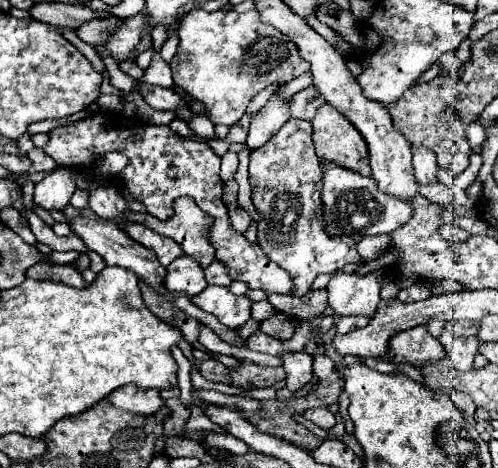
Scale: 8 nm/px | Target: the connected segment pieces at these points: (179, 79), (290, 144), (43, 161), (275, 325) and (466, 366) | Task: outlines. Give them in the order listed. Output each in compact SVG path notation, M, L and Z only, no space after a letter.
M193 9L193 13L187 13L181 19L179 25L179 49L175 53L175 57L171 59L171 71L173 71L173 81L179 89L183 89L185 93L191 93L195 99L203 101L203 105L207 107L207 117L215 123L215 125L227 125L231 127L233 123L237 123L243 115L245 109L249 105L249 101L263 91L265 87L273 85L273 83L289 83L291 79L309 73L309 63L303 61L303 57L299 55L297 45L285 37L281 31L277 31L273 25L265 25L261 21L261 15L255 13L255 9L247 11L247 13L237 13L235 9L229 11L201 11L201 9Z
M291 119L263 147L251 151L249 181L253 203L261 213L257 239L271 261L295 279L295 293L303 297L319 273L333 273L347 263L359 261L355 241L347 235L329 237L319 217L321 209L321 163L311 139L311 121Z
M35 147L27 155L33 161L33 167L31 167L29 173L35 173L35 171L53 171L55 169L55 161L43 149L37 149Z
M279 313L279 315L271 317L271 319L265 319L265 321L259 325L259 329L261 329L263 333L275 337L275 339L281 339L281 341L291 339L293 333L295 333L295 325L293 325L291 321L285 321L285 315L283 315L283 313Z
M443 331L443 335L439 337L447 355L451 357L455 369L459 371L469 371L473 367L473 355L477 353L479 347L479 339L473 337L457 337L449 331Z

